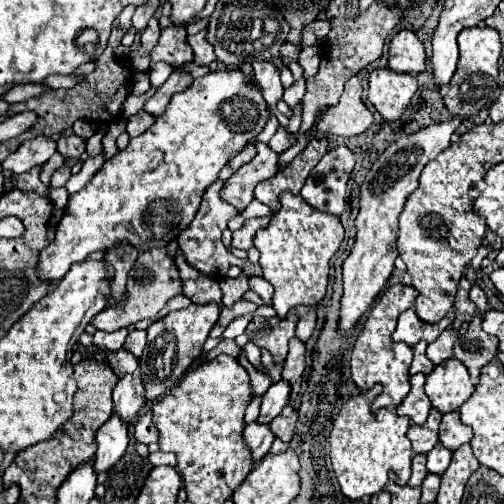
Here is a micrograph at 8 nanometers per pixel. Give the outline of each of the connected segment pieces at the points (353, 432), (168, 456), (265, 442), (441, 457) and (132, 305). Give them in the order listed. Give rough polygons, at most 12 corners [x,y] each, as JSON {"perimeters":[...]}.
{"perimeters":[[[379,384],[348,399],[330,433],[342,493],[410,479],[408,419],[372,413]],[[164,451],[150,453],[152,465],[176,467],[176,455]],[[250,423],[244,443],[254,465],[270,451],[274,433],[266,425]],[[438,443],[428,457],[428,471],[442,475],[452,451]],[[168,247],[142,251],[128,301],[92,319],[102,331],[156,319],[182,293]]]}

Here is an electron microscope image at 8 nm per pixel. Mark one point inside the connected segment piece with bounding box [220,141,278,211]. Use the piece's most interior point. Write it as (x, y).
(239, 190)

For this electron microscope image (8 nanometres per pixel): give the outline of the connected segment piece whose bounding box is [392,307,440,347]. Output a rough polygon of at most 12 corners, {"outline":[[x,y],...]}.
{"outline":[[410,307],[398,317],[394,341],[414,347],[432,343],[440,335],[438,325],[422,321]]}

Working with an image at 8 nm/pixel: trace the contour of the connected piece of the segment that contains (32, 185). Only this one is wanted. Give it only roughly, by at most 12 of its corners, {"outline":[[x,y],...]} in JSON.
{"outline":[[42,165],[14,177],[14,189],[26,189],[50,199],[50,189],[40,181]]}

